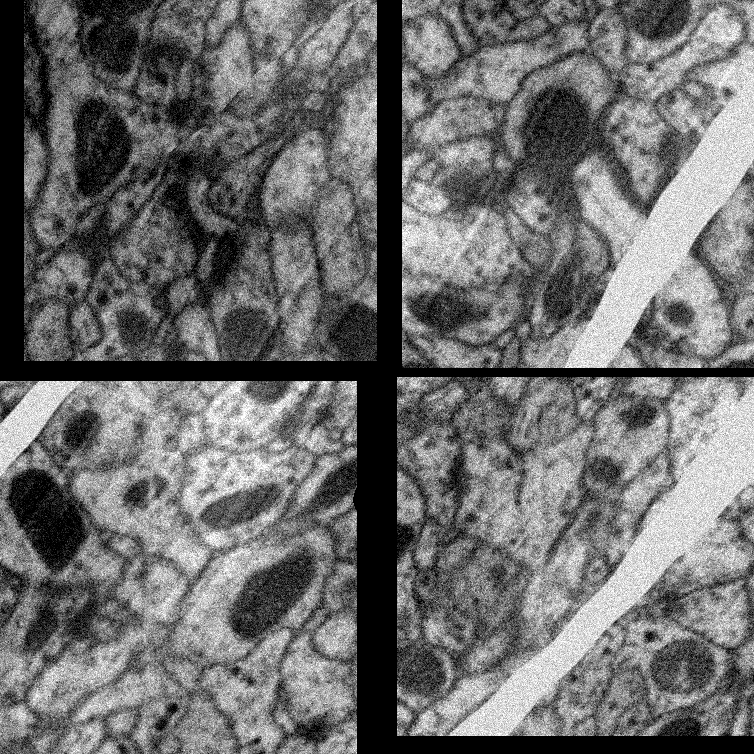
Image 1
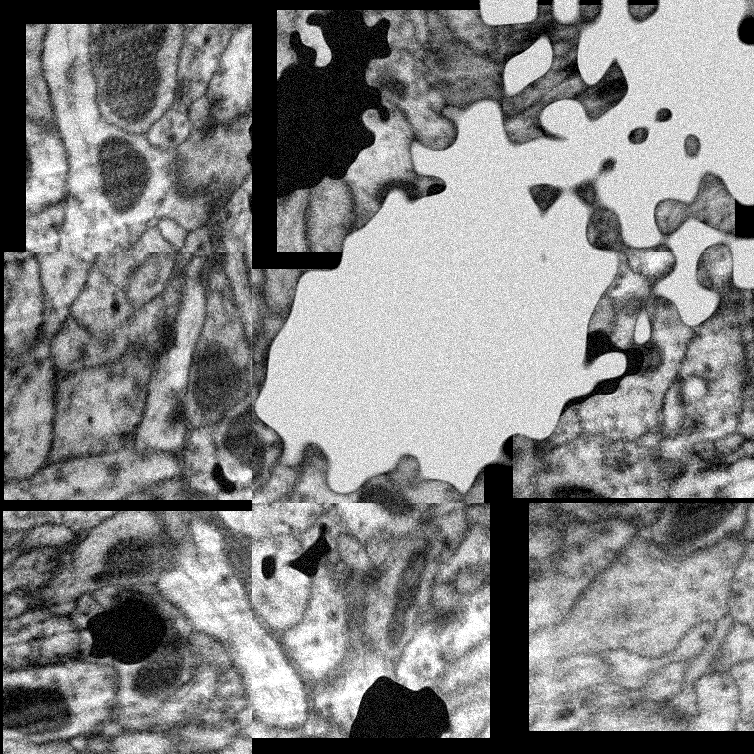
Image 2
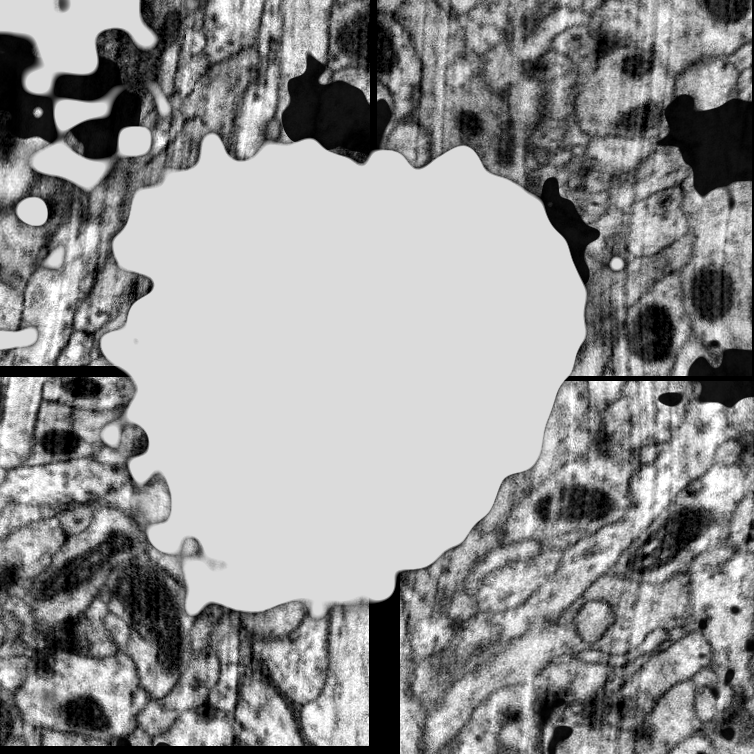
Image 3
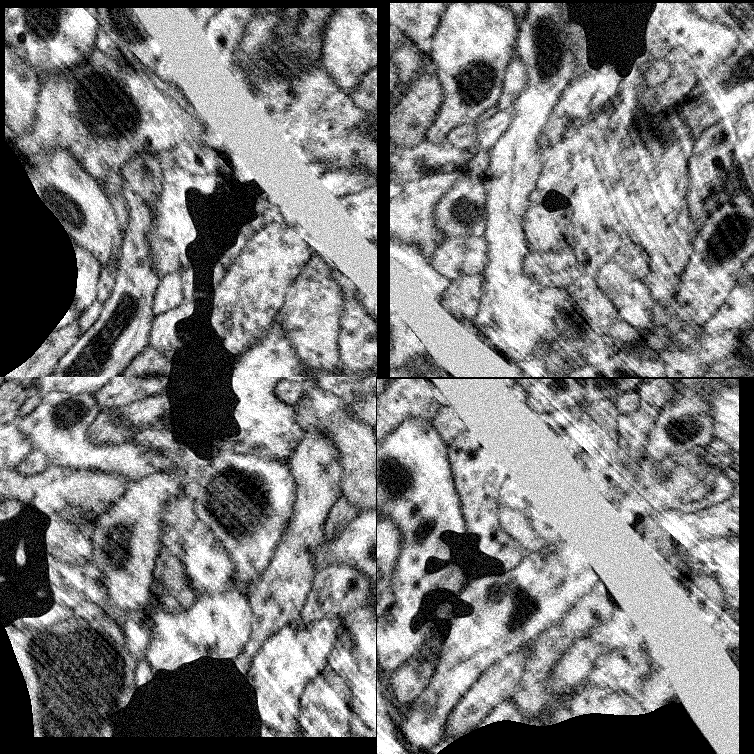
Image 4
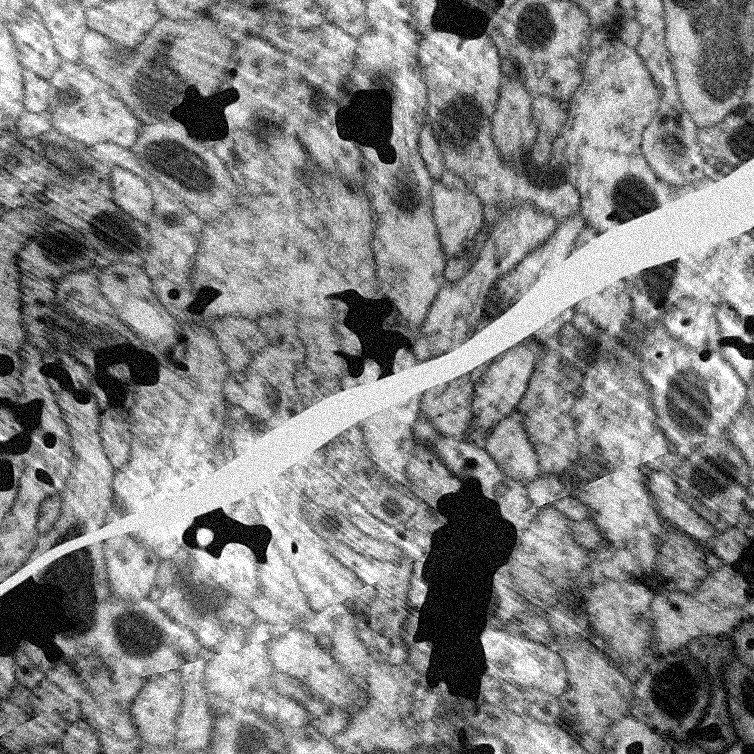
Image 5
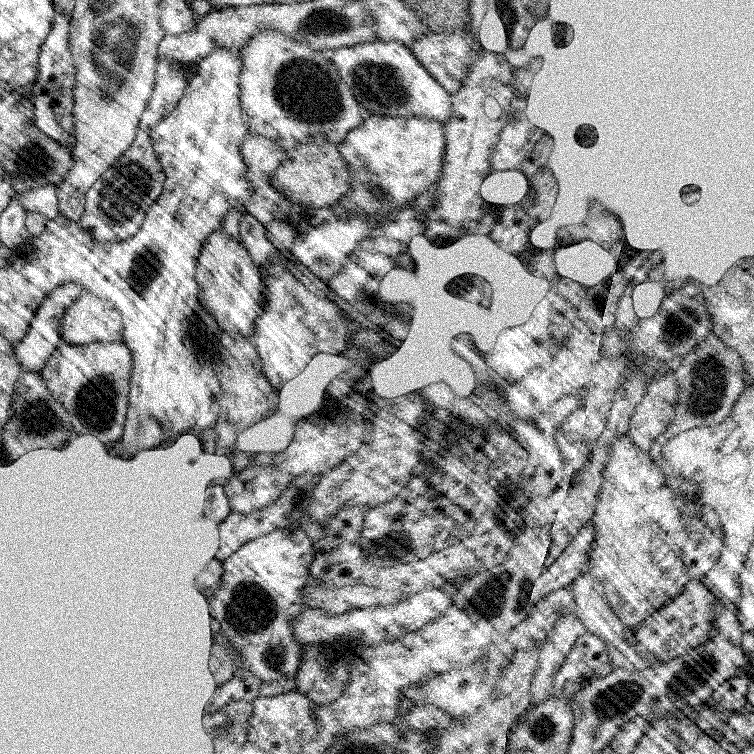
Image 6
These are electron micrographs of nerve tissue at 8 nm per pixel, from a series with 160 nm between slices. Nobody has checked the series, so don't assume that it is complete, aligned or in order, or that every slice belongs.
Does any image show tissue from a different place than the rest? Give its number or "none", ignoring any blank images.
none

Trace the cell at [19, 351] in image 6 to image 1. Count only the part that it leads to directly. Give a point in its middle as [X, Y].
[129, 314]

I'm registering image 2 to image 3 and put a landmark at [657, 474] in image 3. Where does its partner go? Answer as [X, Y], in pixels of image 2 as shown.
[640, 474]

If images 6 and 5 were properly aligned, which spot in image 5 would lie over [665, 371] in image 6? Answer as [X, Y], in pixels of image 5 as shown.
[138, 280]

